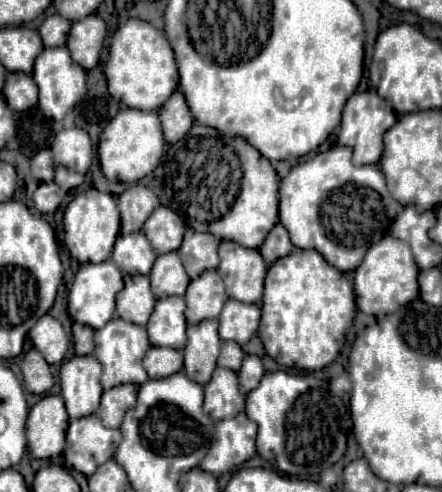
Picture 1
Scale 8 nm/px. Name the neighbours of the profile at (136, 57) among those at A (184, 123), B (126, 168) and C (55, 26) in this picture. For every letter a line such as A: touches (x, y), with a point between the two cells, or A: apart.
A: touches (166, 100)
B: touches (139, 108)
C: apart

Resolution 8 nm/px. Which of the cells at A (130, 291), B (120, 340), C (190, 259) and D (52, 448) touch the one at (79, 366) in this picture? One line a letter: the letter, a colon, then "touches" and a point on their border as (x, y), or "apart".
A: apart
B: touches (101, 370)
C: apart
D: touches (65, 406)

